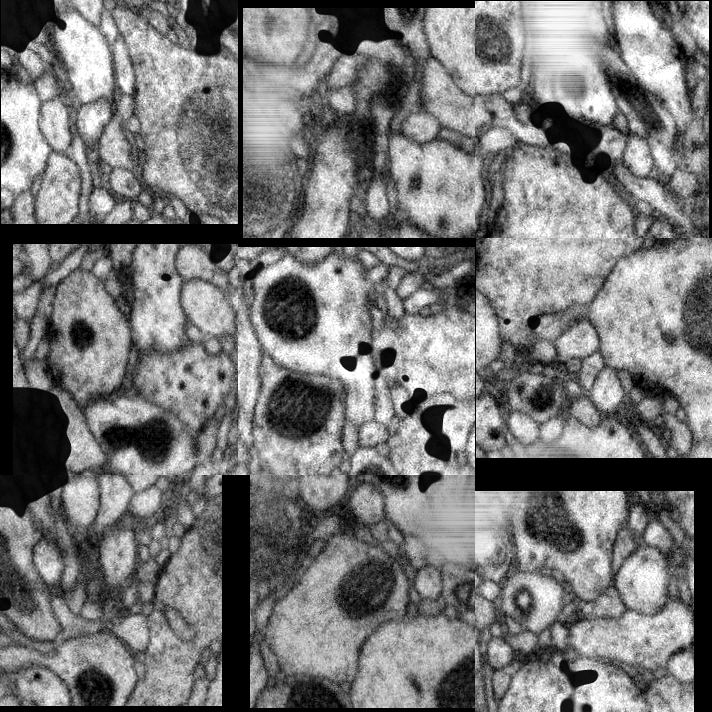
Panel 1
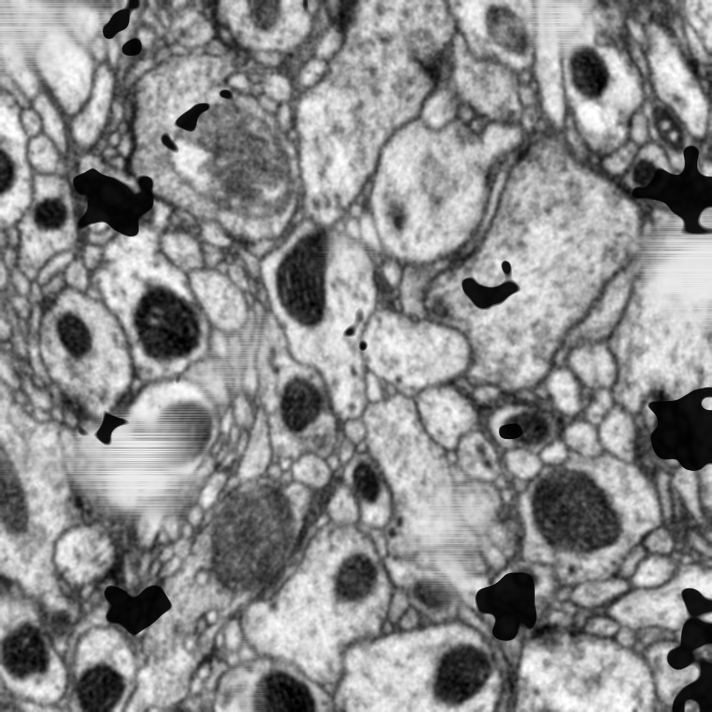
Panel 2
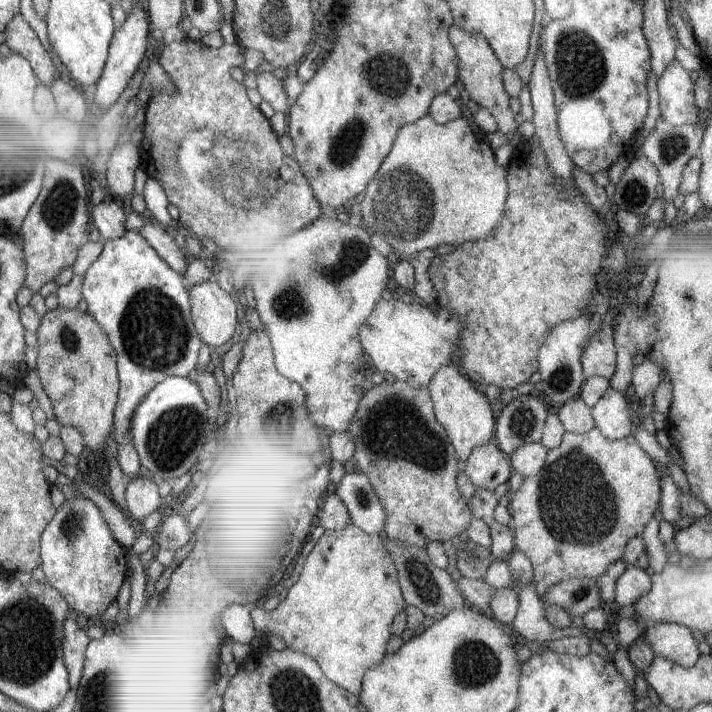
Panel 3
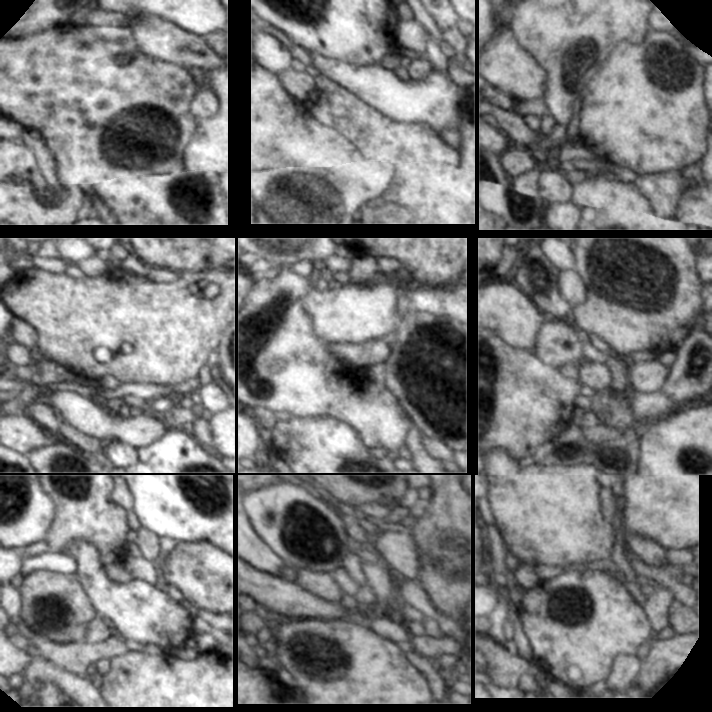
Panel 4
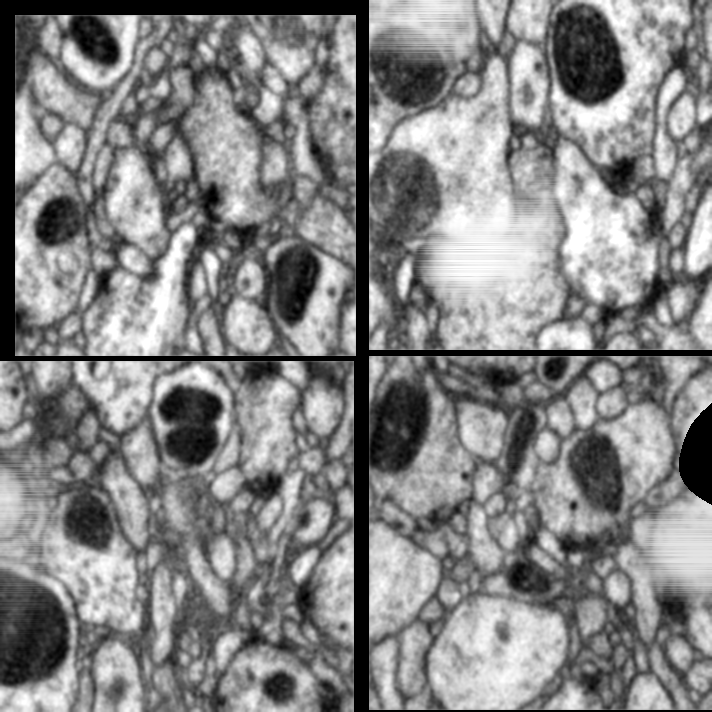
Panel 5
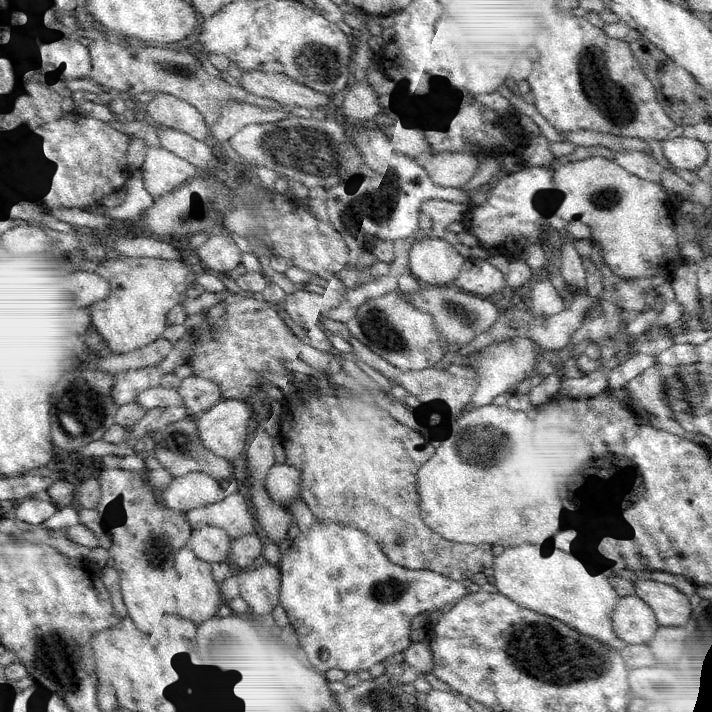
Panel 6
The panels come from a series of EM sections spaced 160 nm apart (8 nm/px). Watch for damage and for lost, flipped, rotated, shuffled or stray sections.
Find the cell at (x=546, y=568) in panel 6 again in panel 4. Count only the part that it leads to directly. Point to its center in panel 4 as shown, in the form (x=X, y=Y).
(x=267, y=51)

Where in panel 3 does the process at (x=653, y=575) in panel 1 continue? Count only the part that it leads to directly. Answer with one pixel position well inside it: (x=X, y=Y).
(x=634, y=583)

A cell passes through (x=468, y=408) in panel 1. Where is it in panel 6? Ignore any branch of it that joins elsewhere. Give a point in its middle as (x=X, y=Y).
(x=224, y=425)

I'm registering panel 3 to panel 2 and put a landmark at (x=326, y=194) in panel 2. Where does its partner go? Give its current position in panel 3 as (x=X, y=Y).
(x=326, y=197)

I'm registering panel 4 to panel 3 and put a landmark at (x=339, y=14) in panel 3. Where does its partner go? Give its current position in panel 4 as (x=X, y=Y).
(x=55, y=137)

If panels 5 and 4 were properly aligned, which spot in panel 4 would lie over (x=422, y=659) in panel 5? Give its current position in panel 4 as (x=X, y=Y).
(x=636, y=513)

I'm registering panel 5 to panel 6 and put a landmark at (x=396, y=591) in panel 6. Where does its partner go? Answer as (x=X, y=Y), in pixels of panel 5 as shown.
(x=585, y=215)

